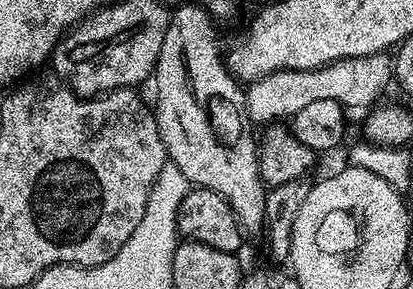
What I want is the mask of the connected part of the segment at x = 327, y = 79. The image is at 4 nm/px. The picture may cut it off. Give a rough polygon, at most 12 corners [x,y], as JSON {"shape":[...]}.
{"shape":[[388,52],[284,68],[247,89],[256,126],[334,98],[375,105],[394,80]]}

